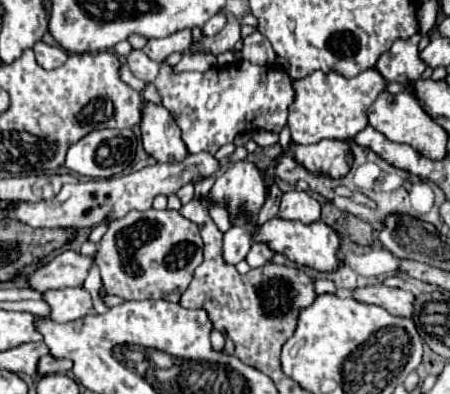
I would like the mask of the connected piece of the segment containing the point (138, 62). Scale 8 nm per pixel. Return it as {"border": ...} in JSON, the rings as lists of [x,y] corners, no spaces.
{"border":[[[131,51],[129,57],[127,57],[127,65],[129,65],[129,69],[135,77],[139,77],[147,83],[155,81],[155,77],[159,73],[159,67],[161,67],[159,63],[151,61],[143,51]]]}

